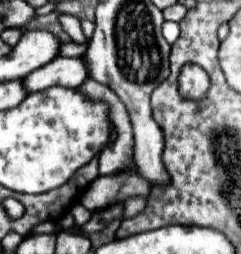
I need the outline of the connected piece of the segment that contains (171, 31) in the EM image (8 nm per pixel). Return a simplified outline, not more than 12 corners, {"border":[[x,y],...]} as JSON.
{"border":[[165,21],[164,38],[172,45],[180,35],[179,23]]}

